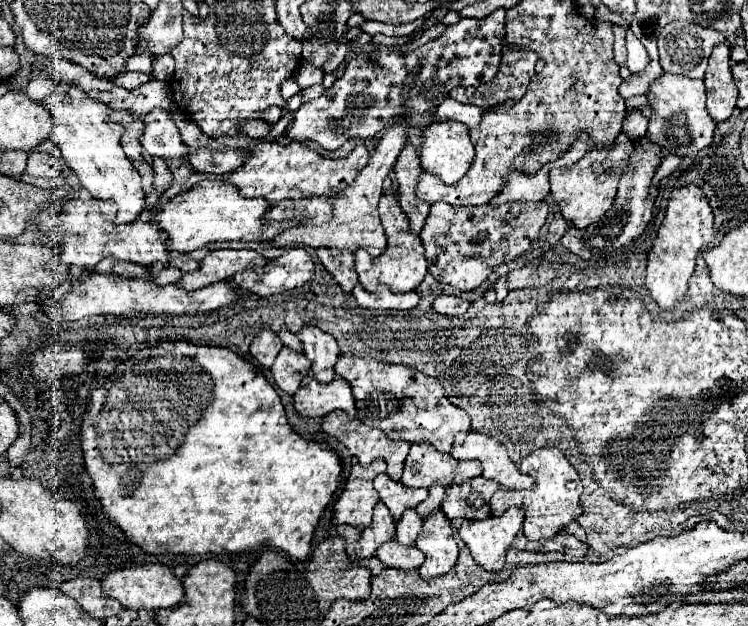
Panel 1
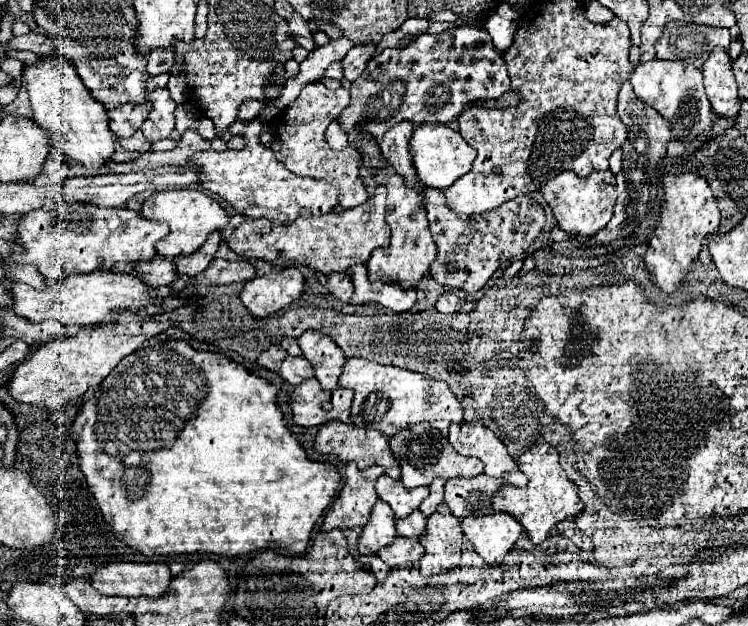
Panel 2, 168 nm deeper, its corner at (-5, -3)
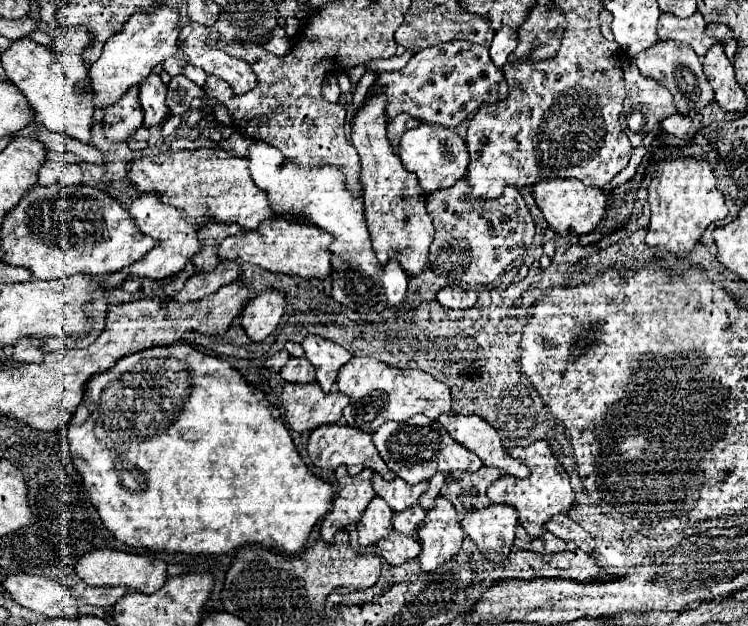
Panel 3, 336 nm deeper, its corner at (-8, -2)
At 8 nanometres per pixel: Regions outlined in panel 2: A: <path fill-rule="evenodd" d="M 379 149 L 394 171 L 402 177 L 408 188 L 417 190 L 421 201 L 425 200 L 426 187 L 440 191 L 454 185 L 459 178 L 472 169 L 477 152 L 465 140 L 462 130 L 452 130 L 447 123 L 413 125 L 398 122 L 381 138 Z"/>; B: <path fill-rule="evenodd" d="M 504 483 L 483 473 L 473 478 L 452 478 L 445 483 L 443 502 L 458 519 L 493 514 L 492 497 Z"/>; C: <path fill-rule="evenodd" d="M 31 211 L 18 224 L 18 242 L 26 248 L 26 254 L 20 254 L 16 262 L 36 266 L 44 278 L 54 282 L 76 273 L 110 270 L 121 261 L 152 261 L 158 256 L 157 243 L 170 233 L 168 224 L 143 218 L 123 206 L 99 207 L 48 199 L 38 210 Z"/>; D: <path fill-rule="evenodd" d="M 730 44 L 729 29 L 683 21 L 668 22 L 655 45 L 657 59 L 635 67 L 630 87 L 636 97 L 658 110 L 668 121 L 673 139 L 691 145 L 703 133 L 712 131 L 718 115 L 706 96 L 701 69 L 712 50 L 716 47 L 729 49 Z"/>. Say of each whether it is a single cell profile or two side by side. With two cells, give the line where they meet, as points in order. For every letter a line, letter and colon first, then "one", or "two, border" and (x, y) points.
A: two, border (416, 126), (412, 131), (409, 142), (409, 152), (412, 156), (415, 172), (425, 187)
B: one
C: one
D: two, border (657, 59), (680, 61), (700, 70)

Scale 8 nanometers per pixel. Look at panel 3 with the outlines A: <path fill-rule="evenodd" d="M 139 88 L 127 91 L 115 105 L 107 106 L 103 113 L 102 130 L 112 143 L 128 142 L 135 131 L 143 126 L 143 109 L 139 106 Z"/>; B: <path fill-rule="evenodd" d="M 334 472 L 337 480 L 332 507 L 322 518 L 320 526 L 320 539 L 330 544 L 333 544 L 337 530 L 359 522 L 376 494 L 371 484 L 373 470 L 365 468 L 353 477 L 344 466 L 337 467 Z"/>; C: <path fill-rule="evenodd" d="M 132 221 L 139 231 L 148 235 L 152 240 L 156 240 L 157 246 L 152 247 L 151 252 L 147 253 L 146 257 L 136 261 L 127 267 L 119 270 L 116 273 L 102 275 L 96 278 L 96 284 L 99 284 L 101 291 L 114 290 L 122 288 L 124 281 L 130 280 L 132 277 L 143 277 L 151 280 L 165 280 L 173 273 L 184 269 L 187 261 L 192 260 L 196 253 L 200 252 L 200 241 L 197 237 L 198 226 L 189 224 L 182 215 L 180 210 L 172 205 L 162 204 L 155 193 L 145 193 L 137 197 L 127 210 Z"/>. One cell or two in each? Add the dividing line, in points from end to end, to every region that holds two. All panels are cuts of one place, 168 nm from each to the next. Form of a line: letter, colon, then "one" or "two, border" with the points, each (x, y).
A: one
B: one
C: one

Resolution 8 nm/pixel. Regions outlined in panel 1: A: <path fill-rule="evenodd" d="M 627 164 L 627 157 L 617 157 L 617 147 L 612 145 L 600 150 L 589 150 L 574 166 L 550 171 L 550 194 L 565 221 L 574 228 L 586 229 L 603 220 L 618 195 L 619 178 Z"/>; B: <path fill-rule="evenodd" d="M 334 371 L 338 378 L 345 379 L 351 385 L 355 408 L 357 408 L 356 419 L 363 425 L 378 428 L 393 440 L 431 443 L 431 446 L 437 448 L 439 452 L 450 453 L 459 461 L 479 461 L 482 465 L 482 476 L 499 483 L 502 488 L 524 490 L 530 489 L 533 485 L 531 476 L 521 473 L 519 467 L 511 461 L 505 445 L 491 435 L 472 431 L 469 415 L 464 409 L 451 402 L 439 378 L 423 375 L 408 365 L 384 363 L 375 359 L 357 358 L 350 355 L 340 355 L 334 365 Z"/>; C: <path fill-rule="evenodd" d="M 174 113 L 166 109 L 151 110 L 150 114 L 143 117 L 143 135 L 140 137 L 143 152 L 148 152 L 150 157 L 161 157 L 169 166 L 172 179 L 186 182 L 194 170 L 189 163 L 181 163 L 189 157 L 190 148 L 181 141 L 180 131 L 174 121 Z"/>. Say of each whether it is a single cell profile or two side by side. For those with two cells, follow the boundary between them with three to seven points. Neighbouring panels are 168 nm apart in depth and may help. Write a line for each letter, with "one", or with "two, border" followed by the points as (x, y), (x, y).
A: one
B: two, border (471, 430), (461, 431), (452, 440), (450, 452)
C: one

